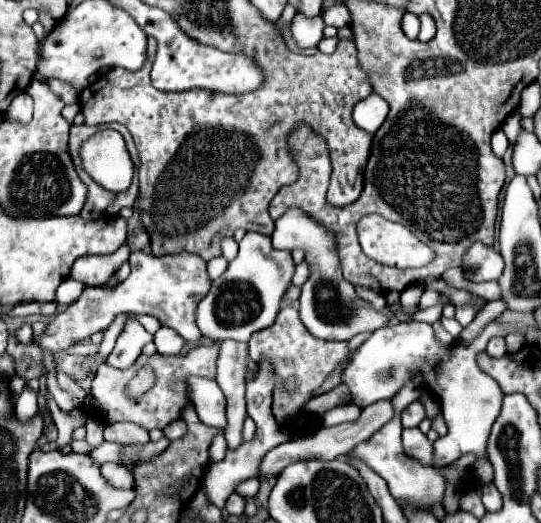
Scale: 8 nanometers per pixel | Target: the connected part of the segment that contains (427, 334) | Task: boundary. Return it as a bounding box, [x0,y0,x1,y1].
[343,322,511,466]

